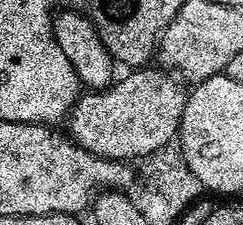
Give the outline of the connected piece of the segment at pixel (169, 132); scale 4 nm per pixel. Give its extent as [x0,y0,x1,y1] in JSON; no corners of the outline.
[66,68,186,163]

